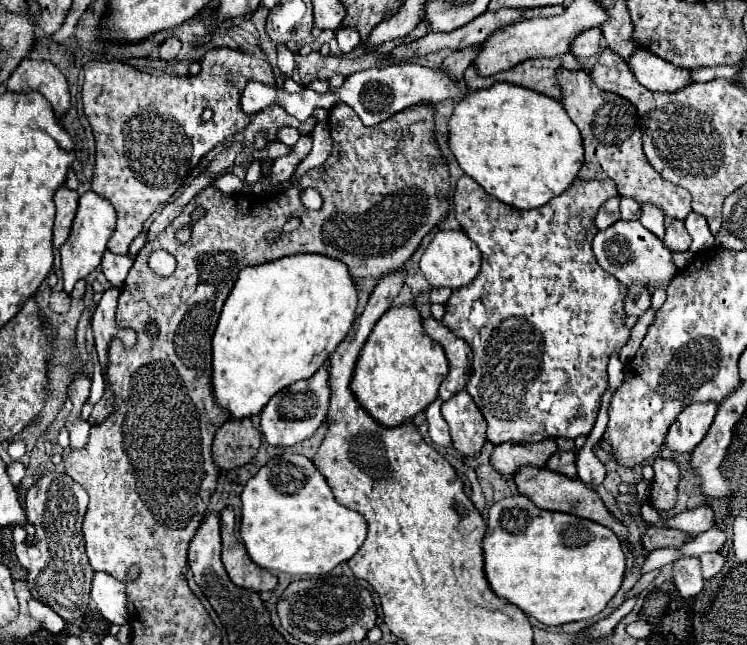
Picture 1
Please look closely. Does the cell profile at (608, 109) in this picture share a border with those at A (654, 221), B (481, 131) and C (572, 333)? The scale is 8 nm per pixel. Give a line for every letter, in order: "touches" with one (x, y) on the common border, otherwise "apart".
A: touches (657, 207)
B: touches (580, 135)
C: touches (602, 177)

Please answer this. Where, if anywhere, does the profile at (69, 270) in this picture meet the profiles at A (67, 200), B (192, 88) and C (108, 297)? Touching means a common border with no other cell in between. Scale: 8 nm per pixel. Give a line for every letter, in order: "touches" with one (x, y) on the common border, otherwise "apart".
A: touches (72, 223)
B: touches (114, 210)
C: apart

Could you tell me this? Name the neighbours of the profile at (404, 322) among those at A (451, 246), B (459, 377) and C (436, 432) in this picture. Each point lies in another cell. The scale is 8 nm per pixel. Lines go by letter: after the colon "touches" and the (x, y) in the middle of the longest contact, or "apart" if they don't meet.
A: apart
B: touches (444, 352)
C: touches (431, 402)

